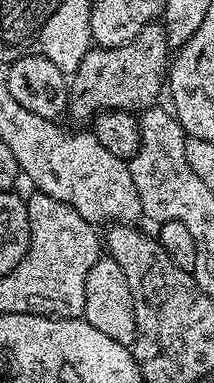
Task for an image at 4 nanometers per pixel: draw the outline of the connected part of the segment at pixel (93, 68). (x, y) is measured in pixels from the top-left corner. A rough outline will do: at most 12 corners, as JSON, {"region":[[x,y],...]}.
{"region":[[163,24],[93,47],[67,112],[153,108],[166,89]]}

